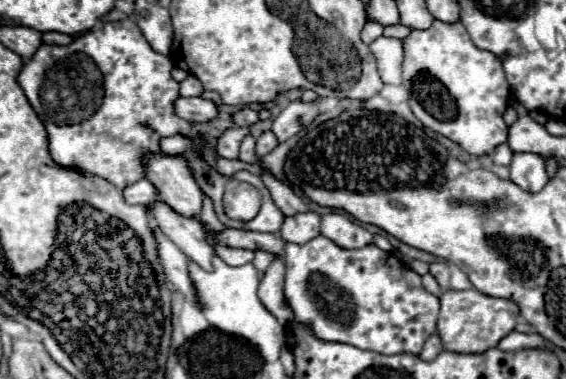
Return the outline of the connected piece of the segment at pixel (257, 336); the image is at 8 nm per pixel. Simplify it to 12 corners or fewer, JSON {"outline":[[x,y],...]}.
{"outline":[[189,260],[205,320],[247,338],[267,362],[285,328],[261,304],[253,264]]}

